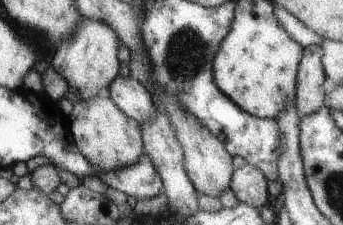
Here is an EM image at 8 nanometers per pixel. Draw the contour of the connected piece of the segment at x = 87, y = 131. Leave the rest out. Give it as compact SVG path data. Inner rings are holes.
M108 95L80 101L73 105L68 121L68 130L77 149L99 171L119 171L136 164L145 154L139 122L126 116Z

